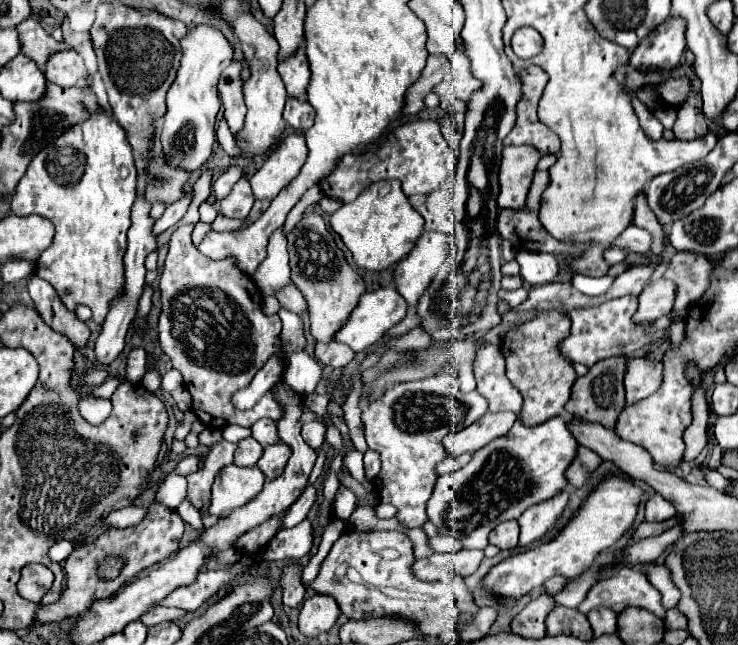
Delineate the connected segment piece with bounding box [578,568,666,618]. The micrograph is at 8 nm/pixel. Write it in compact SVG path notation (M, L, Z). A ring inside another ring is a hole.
M620 568L612 576L600 578L586 594L584 602L578 606L582 614L588 614L592 608L606 606L614 612L622 612L628 606L646 608L652 614L664 618L664 608L660 604L660 592L648 582L646 574L634 568Z

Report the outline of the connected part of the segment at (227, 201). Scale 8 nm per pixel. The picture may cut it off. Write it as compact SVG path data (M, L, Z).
M240 178L234 184L232 192L218 204L222 214L228 218L230 216L248 216L252 206L254 206L254 196L252 196L252 188L246 178Z

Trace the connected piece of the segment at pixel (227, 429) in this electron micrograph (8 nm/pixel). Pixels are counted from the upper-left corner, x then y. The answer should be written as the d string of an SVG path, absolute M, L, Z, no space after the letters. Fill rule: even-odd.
M228 425L224 427L224 438L231 440L232 443L240 442L242 438L250 436L250 428L242 428L238 425Z

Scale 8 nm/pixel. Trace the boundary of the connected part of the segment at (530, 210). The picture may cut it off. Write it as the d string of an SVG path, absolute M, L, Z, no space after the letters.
M536 170L528 198L526 198L526 206L520 212L500 210L496 220L496 230L504 240L512 242L514 250L528 250L528 252L534 250L534 252L564 256L564 242L552 238L538 220L540 196L548 184L550 184L548 172Z

